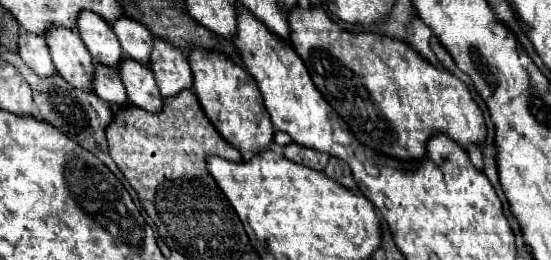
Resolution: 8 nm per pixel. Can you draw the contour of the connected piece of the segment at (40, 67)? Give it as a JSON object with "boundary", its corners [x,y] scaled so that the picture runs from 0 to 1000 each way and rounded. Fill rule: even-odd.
{"boundary":[[[40,119],[36,127],[36,150],[33,150],[33,173],[36,173],[36,219],[40,235],[69,288],[69,296],[98,296],[105,273],[94,242],[94,219],[91,219],[91,188],[83,173],[83,158],[62,127],[47,127]]]}

